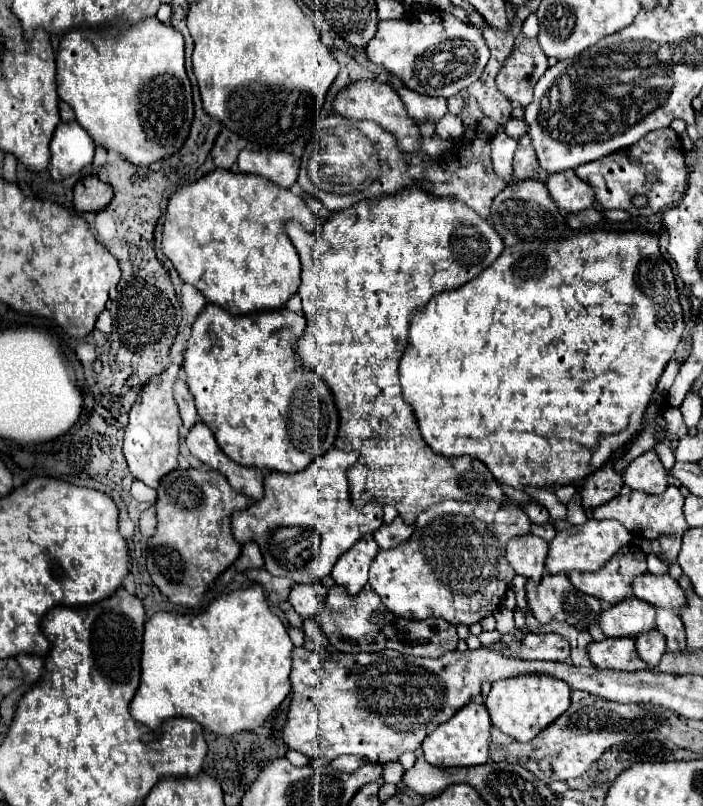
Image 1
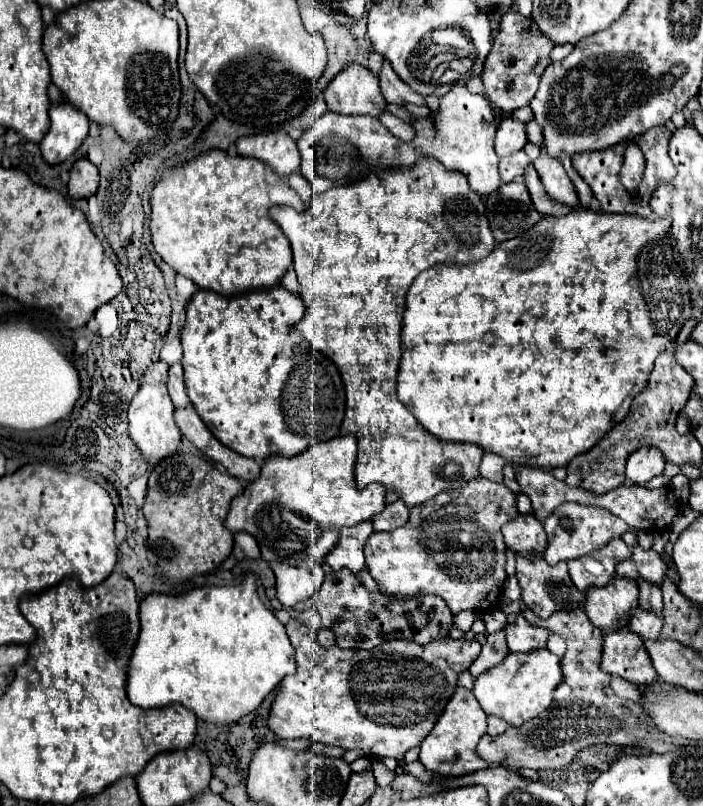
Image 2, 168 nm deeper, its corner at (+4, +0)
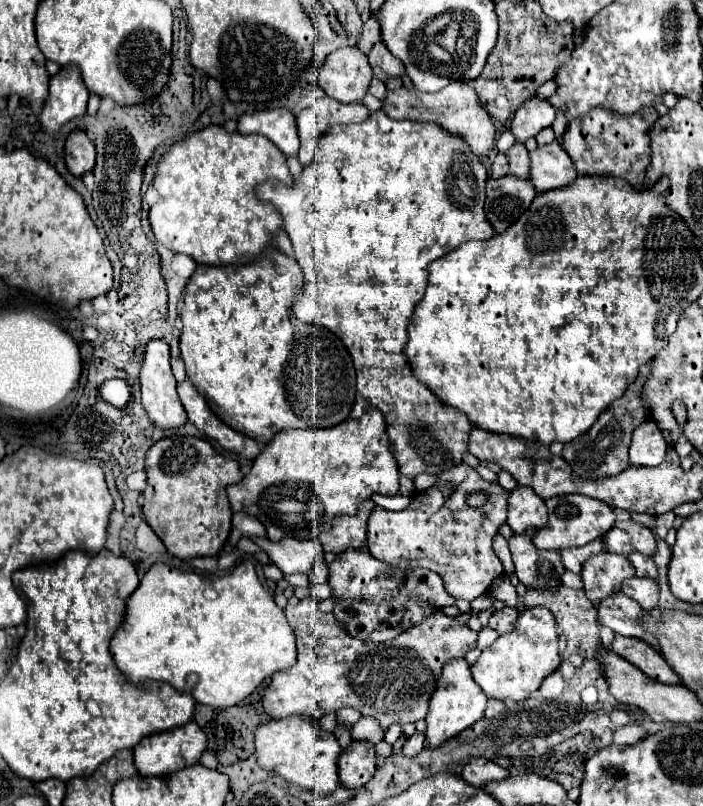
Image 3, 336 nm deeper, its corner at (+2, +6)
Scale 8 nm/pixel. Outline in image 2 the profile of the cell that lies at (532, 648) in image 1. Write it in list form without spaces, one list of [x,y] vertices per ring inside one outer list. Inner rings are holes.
[[[520,615],[514,623],[508,623],[504,627],[504,633],[506,633],[506,641],[508,641],[510,651],[528,653],[528,651],[546,647],[550,631],[526,623],[526,619]]]

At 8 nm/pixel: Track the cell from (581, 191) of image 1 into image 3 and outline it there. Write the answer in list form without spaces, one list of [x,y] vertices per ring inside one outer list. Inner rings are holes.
[[[556,141],[532,151],[530,161],[530,181],[536,187],[536,191],[552,191],[558,187],[566,187],[578,177],[568,153]]]

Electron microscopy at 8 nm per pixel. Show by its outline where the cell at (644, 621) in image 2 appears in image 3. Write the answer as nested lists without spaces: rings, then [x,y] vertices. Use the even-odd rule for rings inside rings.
[[[632,577],[632,581],[624,583],[622,593],[632,597],[634,601],[638,601],[646,611],[658,607],[658,583],[656,581]]]

